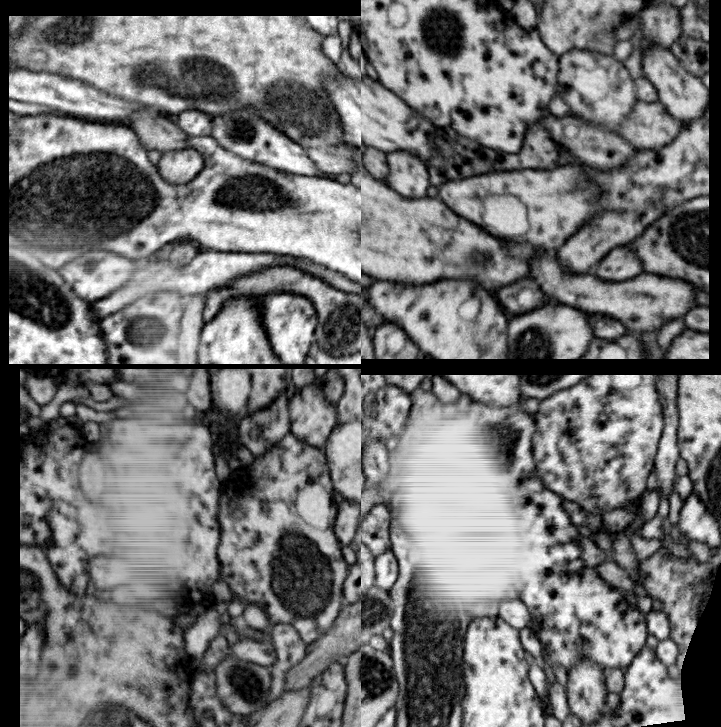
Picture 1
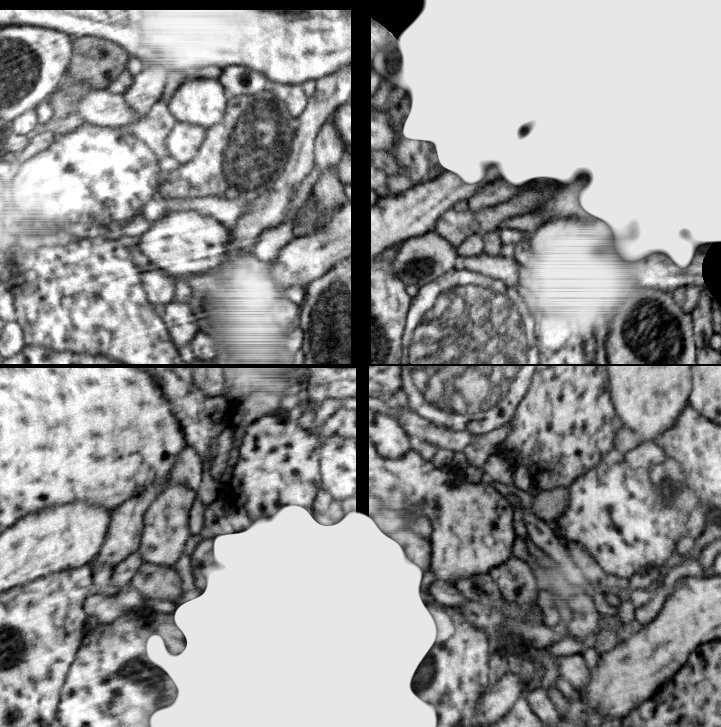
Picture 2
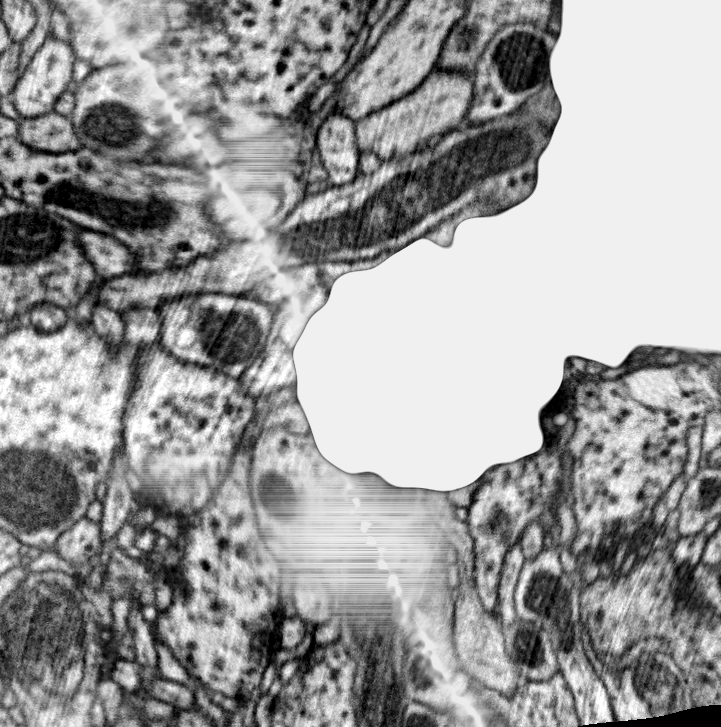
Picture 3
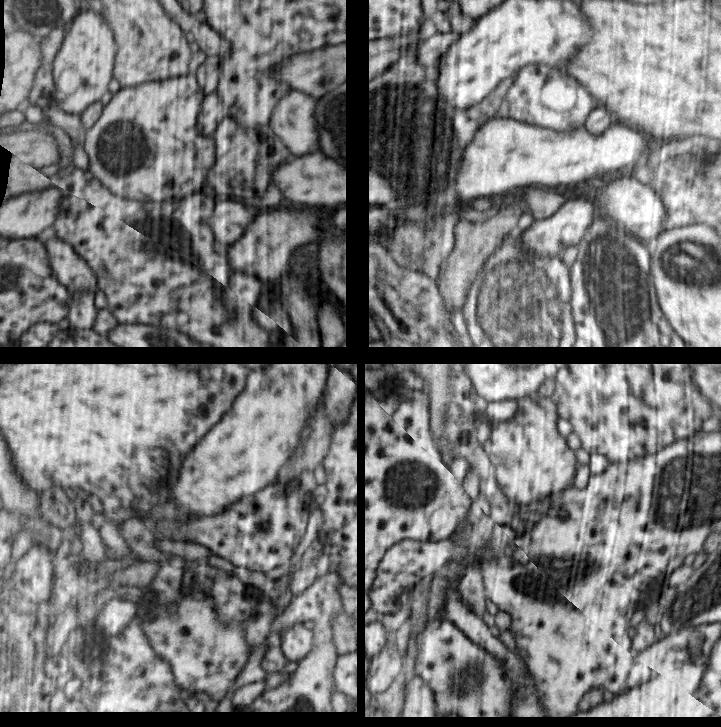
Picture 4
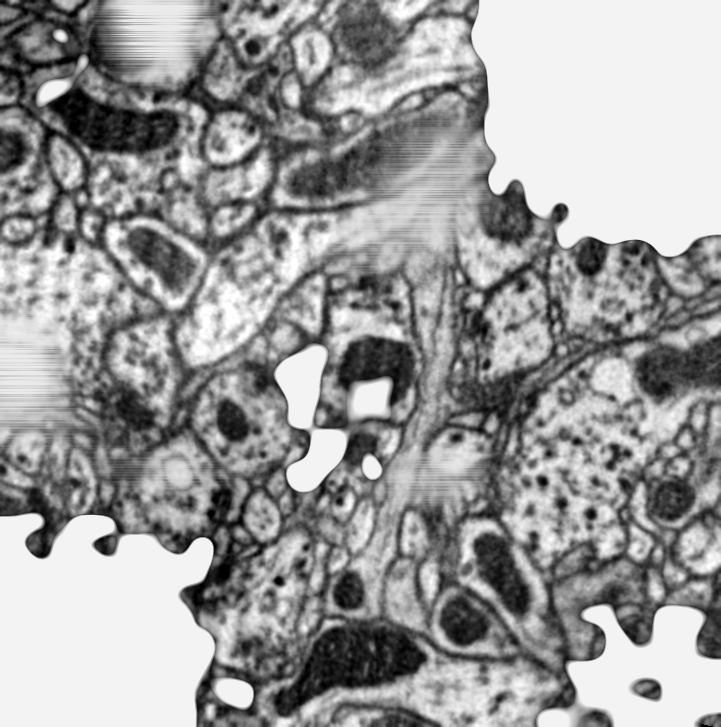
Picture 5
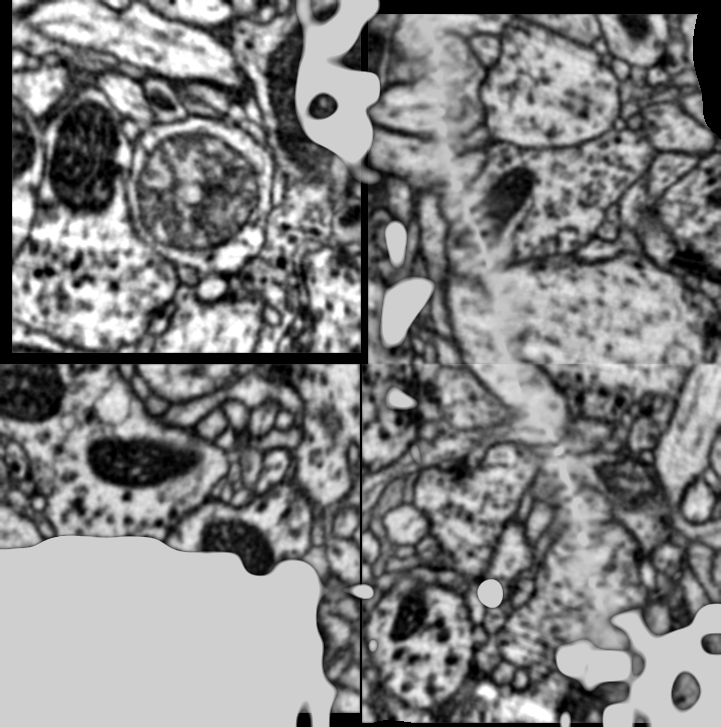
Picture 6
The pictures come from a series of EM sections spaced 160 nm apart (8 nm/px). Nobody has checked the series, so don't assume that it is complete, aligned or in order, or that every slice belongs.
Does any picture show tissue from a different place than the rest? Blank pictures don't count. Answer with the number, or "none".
none

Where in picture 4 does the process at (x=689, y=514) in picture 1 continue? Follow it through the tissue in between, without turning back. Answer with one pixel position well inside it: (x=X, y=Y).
(x=35, y=576)

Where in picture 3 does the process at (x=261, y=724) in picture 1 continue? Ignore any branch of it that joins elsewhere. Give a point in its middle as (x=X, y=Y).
(x=479, y=641)

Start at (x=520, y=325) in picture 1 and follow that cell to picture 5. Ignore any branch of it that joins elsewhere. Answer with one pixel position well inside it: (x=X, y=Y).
(x=157, y=261)

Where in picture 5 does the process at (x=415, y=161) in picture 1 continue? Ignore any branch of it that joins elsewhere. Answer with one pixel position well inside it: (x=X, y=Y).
(x=312, y=54)

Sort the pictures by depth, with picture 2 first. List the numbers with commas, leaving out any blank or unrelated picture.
2, 6, 4, 5, 3, 1

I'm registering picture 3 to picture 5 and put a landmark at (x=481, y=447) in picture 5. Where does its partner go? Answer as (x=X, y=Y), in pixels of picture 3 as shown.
(x=529, y=476)

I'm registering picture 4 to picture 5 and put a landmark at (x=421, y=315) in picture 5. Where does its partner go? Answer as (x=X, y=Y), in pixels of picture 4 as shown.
(x=431, y=418)

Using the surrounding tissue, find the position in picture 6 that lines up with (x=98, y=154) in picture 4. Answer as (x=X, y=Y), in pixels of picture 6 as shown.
(x=611, y=106)

